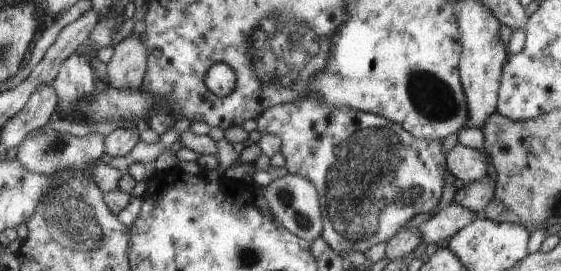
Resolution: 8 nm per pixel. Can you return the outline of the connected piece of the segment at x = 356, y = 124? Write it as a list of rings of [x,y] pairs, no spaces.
[[[308,93],[307,97],[303,100],[276,105],[266,110],[263,114],[260,114],[256,120],[258,122],[257,130],[261,132],[262,135],[276,134],[276,136],[280,137],[282,142],[282,144],[280,144],[280,152],[286,160],[285,167],[288,169],[289,173],[304,176],[304,178],[308,178],[308,180],[316,186],[323,224],[321,236],[327,240],[327,243],[334,248],[335,252],[364,253],[374,245],[390,240],[412,216],[420,214],[425,217],[441,202],[442,190],[446,182],[445,171],[448,171],[441,140],[420,140],[414,138],[414,136],[404,130],[400,124],[391,122],[382,116],[372,114],[372,112],[354,110],[354,108],[350,108],[350,106],[328,106],[326,102],[320,102],[320,100],[311,93]]]

